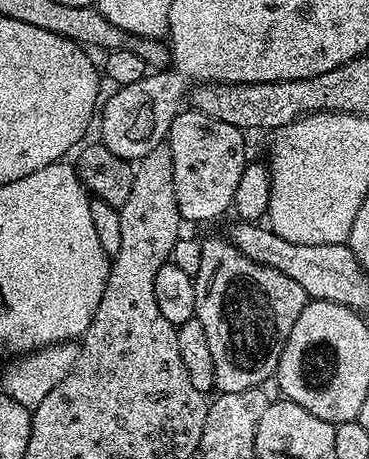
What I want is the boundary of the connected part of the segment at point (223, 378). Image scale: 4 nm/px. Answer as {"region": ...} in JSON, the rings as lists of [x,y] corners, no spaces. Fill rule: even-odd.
{"region":[[[224,236],[213,237],[210,241],[202,240],[201,250],[203,259],[199,262],[199,271],[193,279],[195,311],[199,323],[203,323],[203,331],[207,331],[211,359],[215,359],[215,386],[223,393],[264,386],[264,381],[276,374],[287,335],[291,335],[291,327],[295,327],[295,319],[299,319],[307,303],[303,287],[299,287],[295,279],[287,279],[283,271],[275,271],[247,259],[247,255],[230,245]]]}

